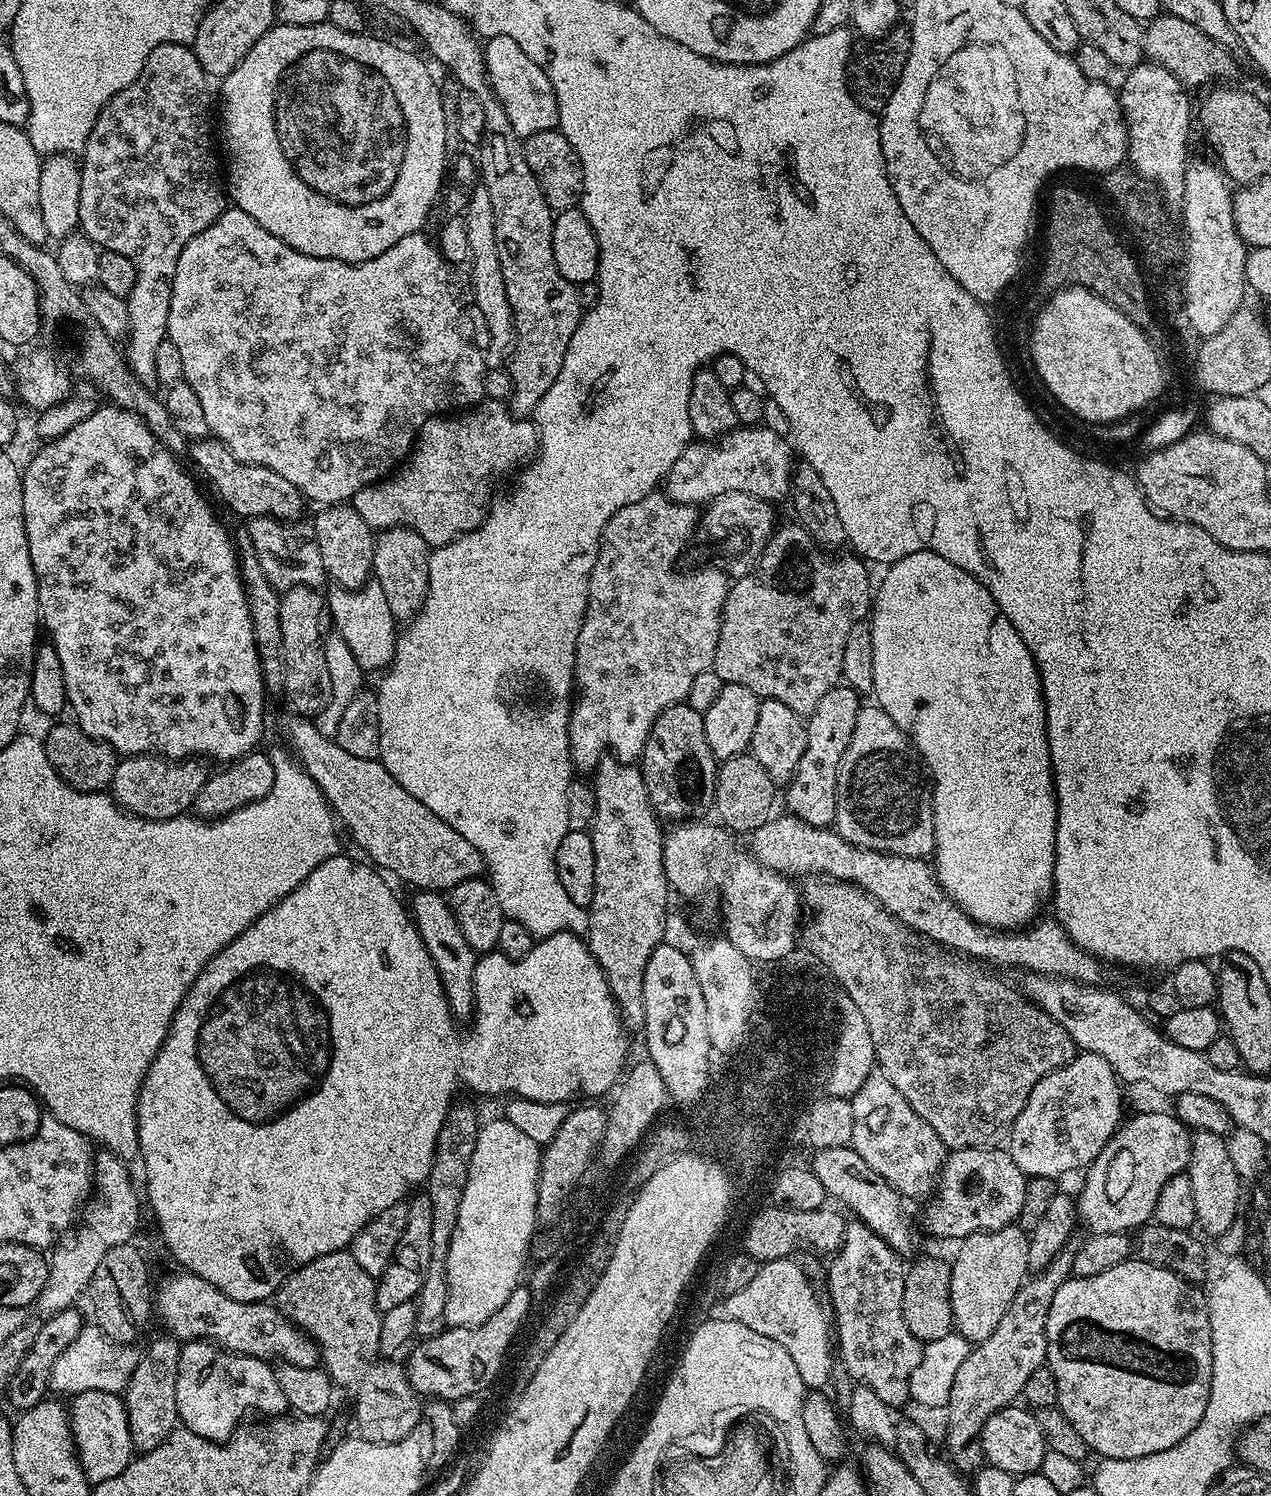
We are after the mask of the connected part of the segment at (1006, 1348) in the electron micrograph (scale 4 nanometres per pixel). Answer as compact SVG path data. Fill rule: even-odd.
M1079 1239L1068 1240L1054 1262L1046 1265L1041 1272L1029 1275L1018 1294L1014 1294L1010 1310L1002 1314L1002 1322L998 1322L994 1334L990 1334L990 1338L981 1344L969 1347L962 1366L958 1366L958 1374L954 1374L946 1405L948 1433L944 1436L944 1444L948 1447L947 1459L959 1473L974 1474L984 1467L984 1424L995 1412L1009 1407L1015 1401L1012 1400L1015 1396L1019 1397L1023 1393L1026 1381L1030 1374L1034 1374L1034 1370L1045 1367L1048 1359L1046 1318L1050 1314L1050 1302L1054 1302L1054 1294L1058 1294L1058 1286L1062 1286L1072 1276L1074 1254L1080 1245Z

